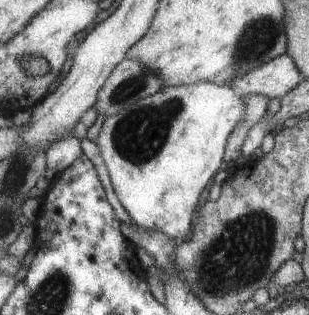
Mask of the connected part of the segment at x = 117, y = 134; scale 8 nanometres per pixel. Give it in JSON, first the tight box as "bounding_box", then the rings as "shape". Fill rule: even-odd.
{"bounding_box":[97,82,246,243],"shape":[[[202,82],[189,86],[170,86],[130,104],[124,111],[105,118],[97,142],[107,166],[113,190],[133,223],[149,232],[161,232],[178,243],[191,234],[193,212],[199,204],[203,188],[213,182],[213,174],[221,170],[225,144],[237,122],[246,114],[246,101],[228,86]]]}

